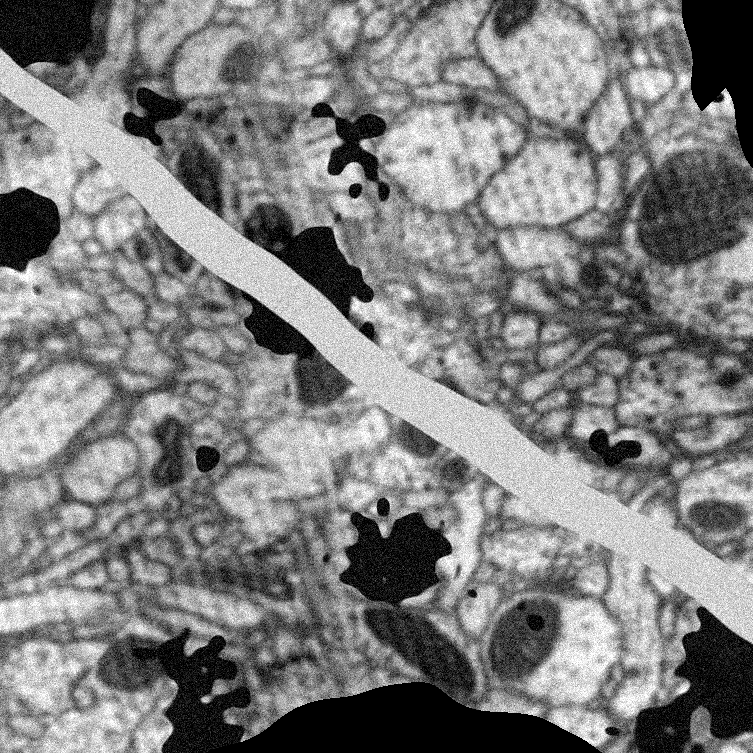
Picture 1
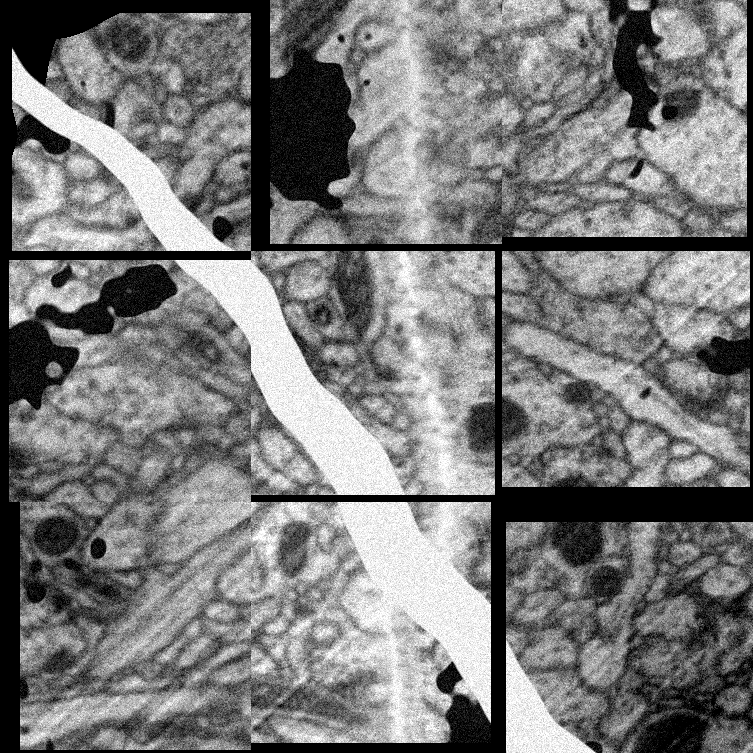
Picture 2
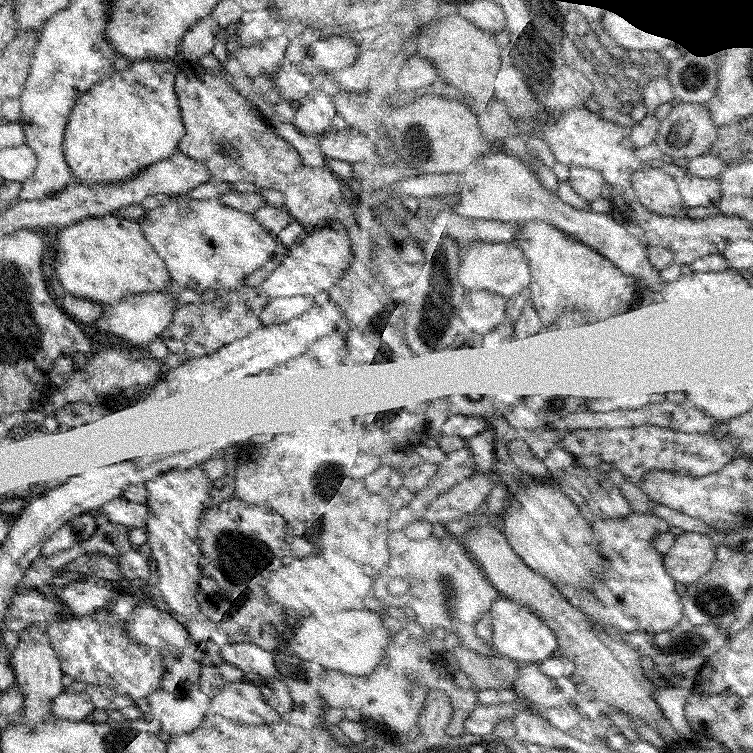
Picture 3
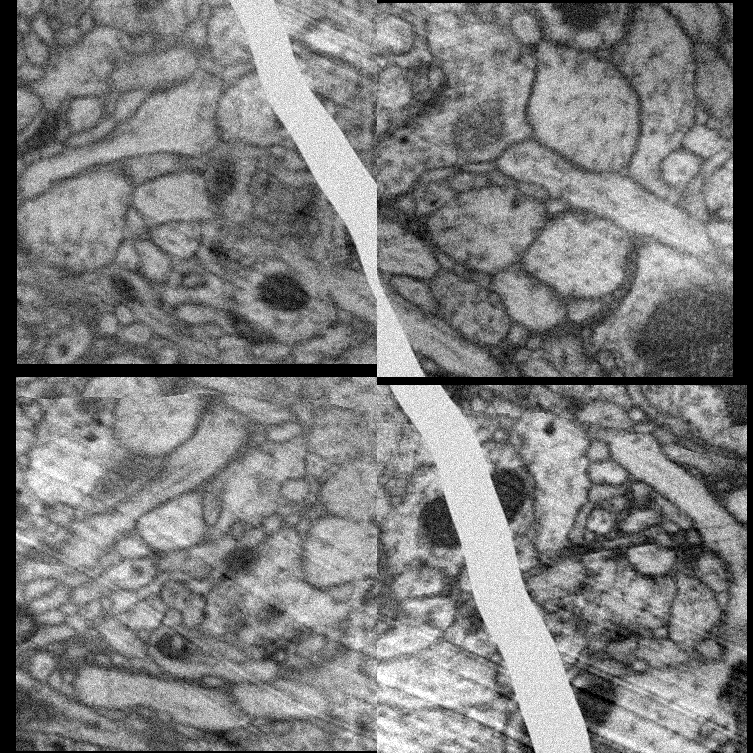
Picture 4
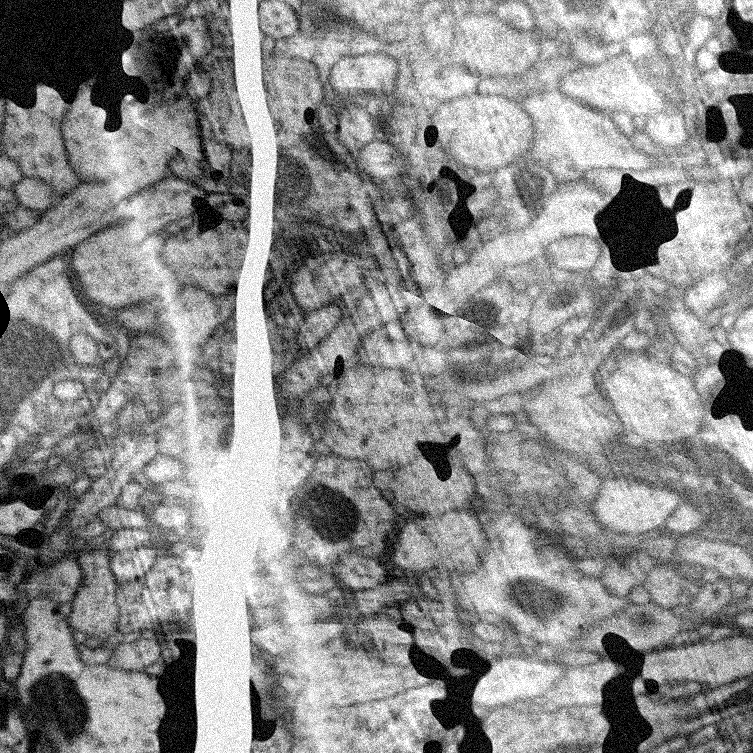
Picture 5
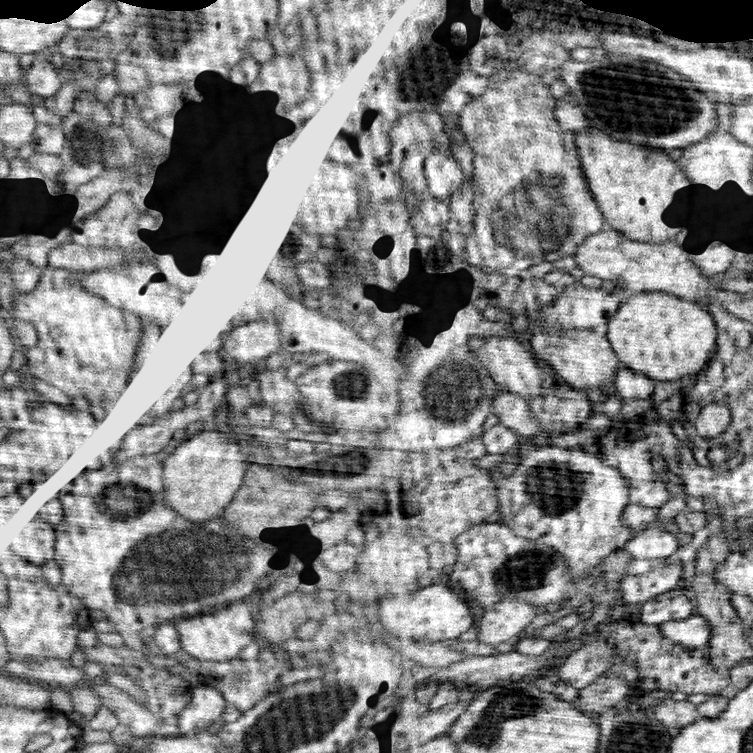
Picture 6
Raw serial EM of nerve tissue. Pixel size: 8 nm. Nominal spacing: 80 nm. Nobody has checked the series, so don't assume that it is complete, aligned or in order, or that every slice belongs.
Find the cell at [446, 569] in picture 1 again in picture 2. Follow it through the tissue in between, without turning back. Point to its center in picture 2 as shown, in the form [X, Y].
[604, 662]

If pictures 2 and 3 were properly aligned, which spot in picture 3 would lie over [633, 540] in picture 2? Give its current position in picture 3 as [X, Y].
[191, 557]

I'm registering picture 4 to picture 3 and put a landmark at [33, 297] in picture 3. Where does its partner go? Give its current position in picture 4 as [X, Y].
[640, 305]

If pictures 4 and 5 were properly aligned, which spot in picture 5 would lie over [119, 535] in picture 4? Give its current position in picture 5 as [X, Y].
[695, 510]

